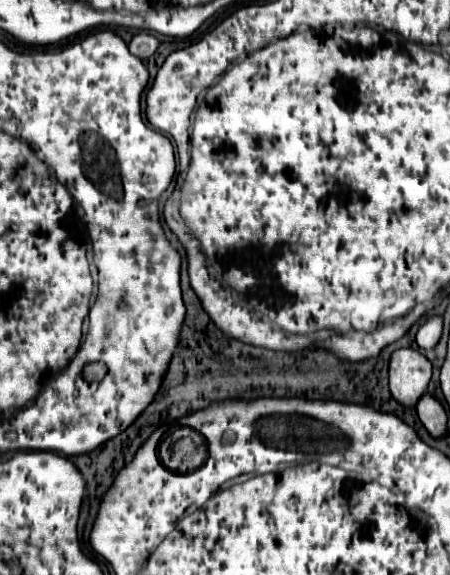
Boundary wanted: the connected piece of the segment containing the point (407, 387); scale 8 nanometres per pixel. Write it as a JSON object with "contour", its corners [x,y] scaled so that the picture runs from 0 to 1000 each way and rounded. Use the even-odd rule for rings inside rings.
{"contour":[[[913,605],[873,612],[864,633],[864,678],[887,703],[922,710],[931,692],[949,682],[953,664],[958,630],[944,616]]]}

